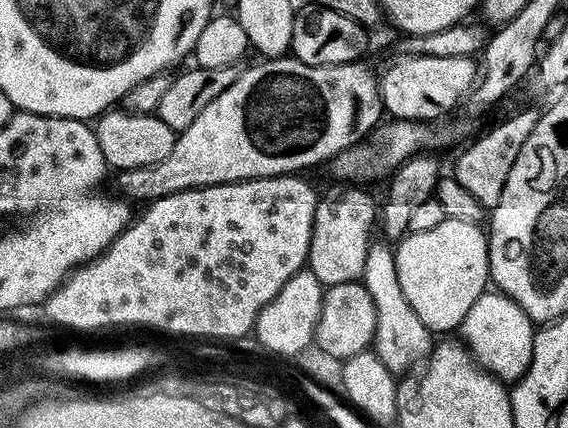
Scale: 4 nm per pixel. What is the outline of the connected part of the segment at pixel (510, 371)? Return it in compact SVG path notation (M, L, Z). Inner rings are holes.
M484 291L477 299L477 303L469 307L463 324L457 330L458 336L477 364L493 374L498 381L504 383L522 381L533 359L536 322L532 321L531 316L519 306L518 301L513 300L506 292L491 292Z

